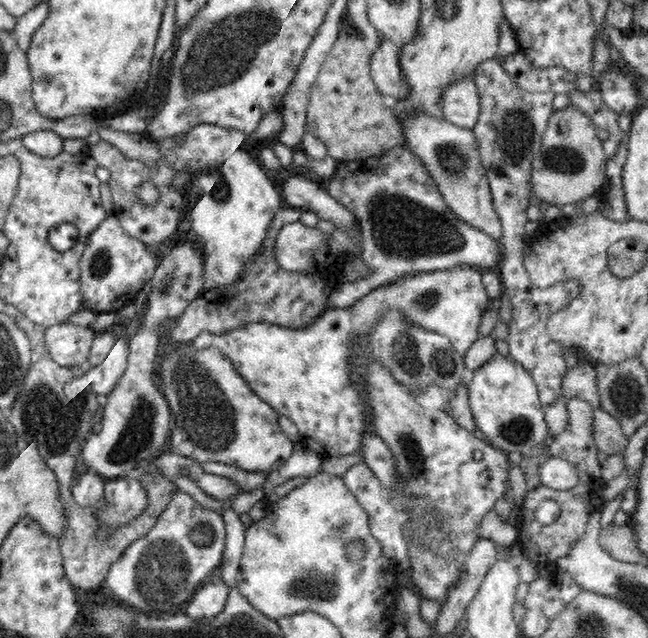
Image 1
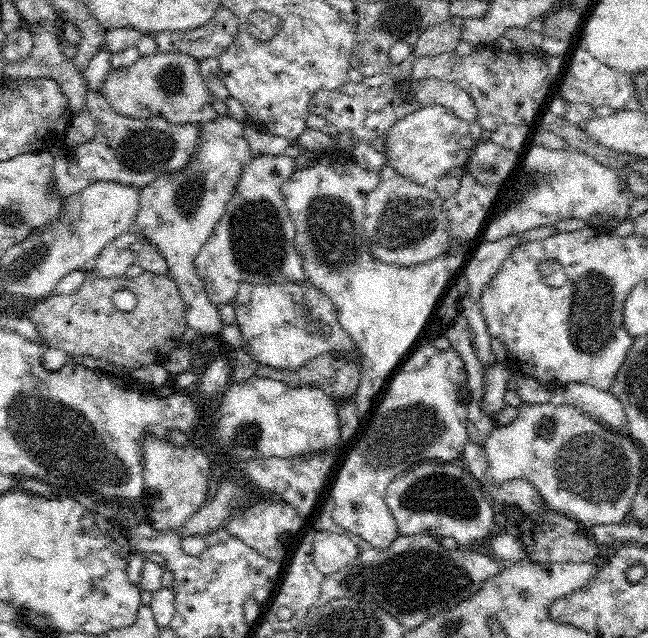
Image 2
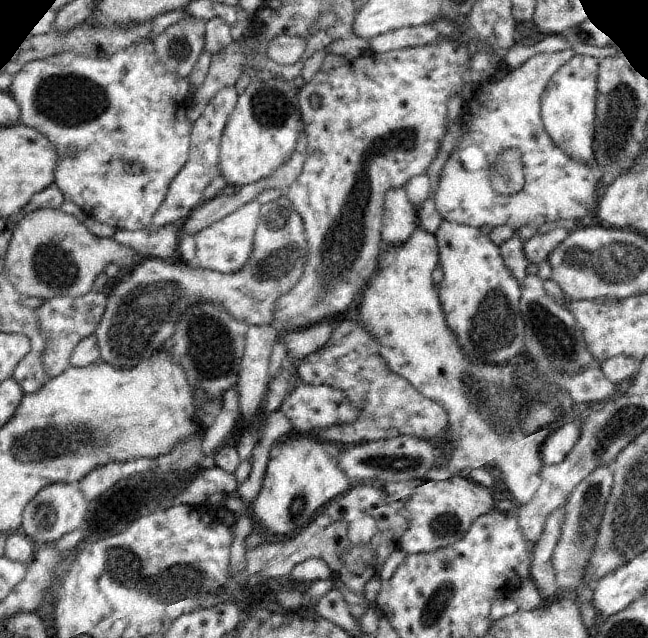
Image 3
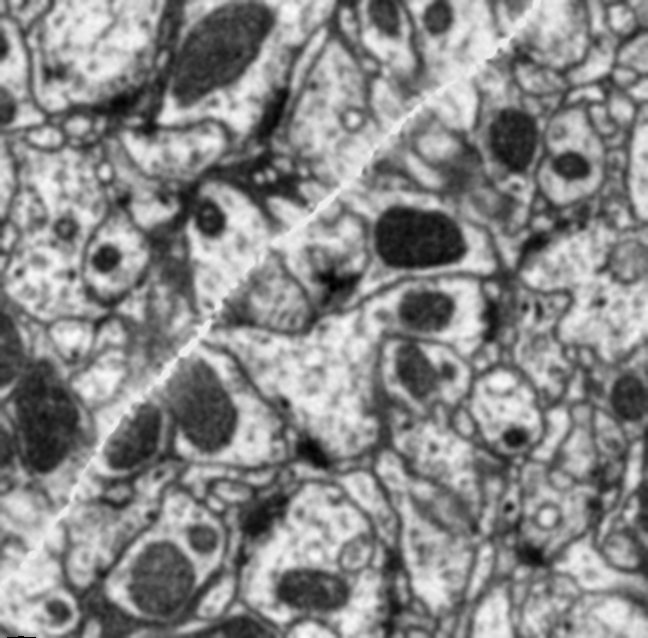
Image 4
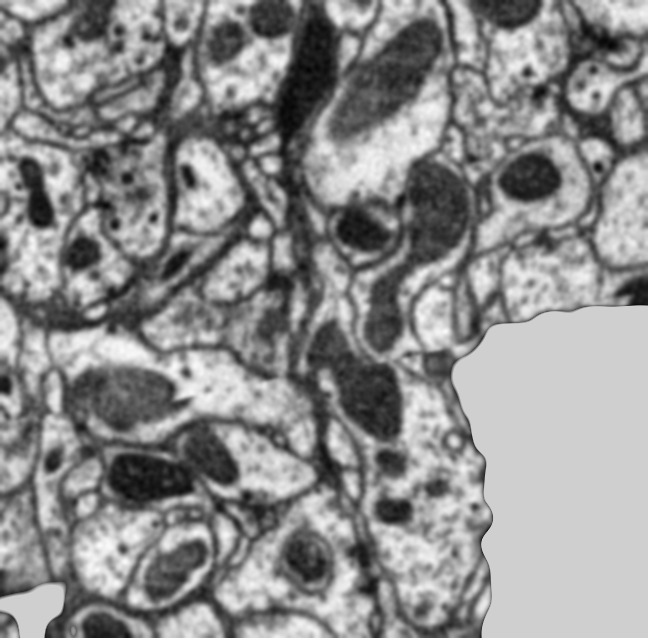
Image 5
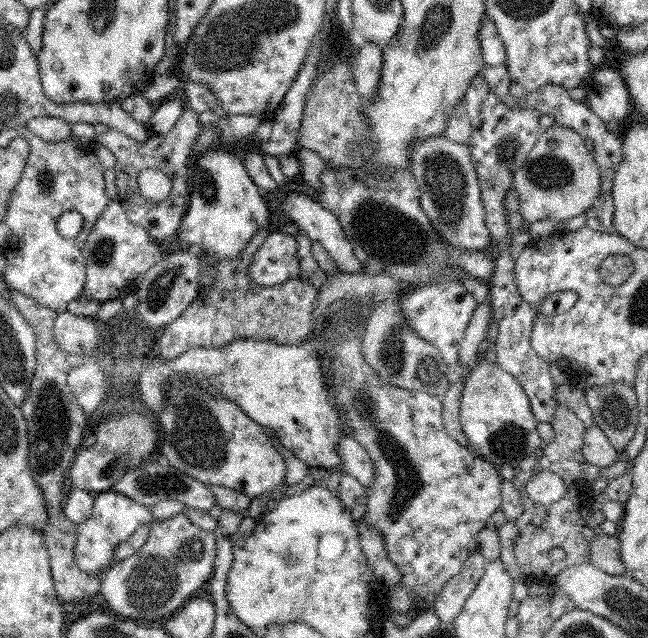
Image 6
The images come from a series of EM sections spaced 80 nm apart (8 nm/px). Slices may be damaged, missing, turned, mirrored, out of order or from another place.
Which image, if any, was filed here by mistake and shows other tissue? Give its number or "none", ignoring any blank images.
none

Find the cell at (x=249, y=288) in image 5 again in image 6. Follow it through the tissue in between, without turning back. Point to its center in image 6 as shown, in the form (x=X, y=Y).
(x=277, y=260)

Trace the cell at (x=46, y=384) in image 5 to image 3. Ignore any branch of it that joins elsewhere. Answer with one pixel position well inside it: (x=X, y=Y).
(x=554, y=450)

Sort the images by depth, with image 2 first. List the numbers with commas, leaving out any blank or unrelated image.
2, 4, 1, 6, 3, 5

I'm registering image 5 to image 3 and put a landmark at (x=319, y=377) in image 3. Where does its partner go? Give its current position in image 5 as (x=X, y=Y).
(x=270, y=288)

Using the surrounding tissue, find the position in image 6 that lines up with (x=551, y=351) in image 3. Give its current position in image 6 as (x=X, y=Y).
(x=137, y=470)

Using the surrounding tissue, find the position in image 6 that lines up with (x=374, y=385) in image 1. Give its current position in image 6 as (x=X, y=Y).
(x=366, y=398)

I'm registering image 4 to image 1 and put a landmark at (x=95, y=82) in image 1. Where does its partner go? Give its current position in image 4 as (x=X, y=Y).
(x=97, y=76)

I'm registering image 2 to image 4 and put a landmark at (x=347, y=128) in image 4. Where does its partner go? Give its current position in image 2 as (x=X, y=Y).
(x=133, y=305)

